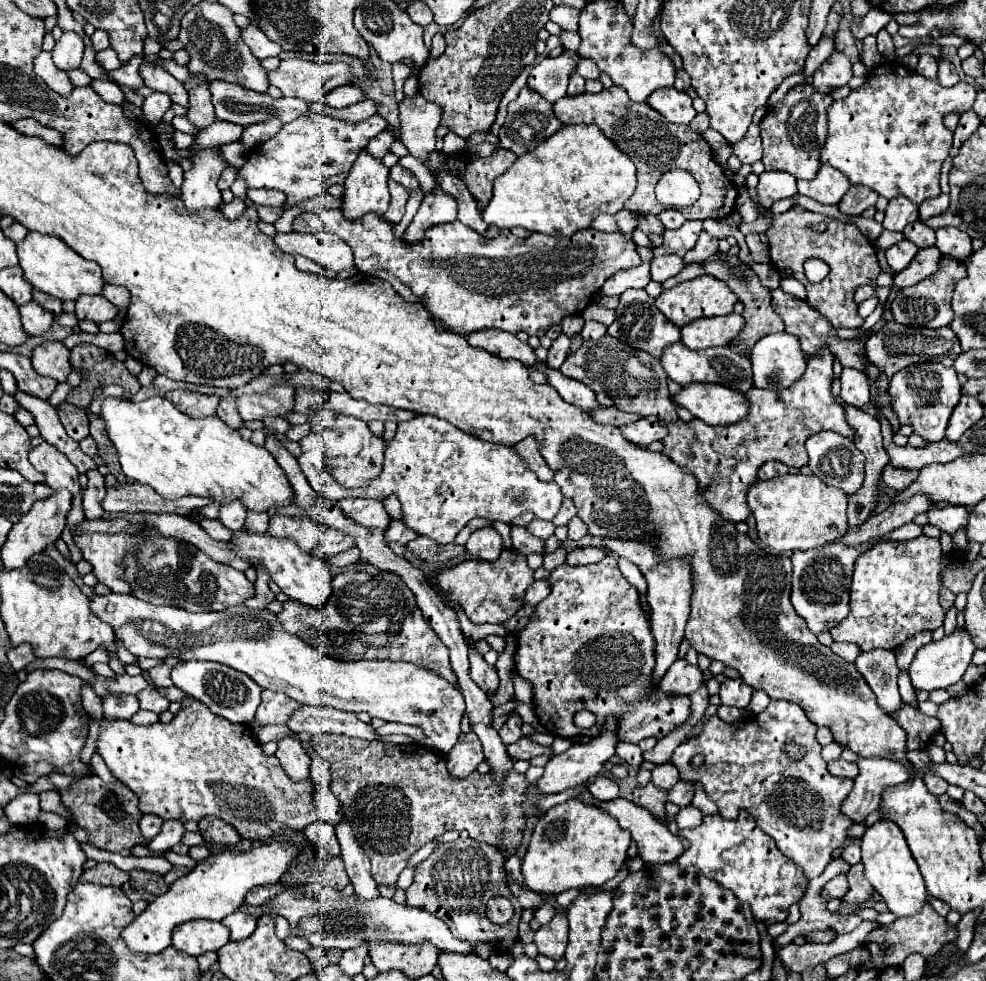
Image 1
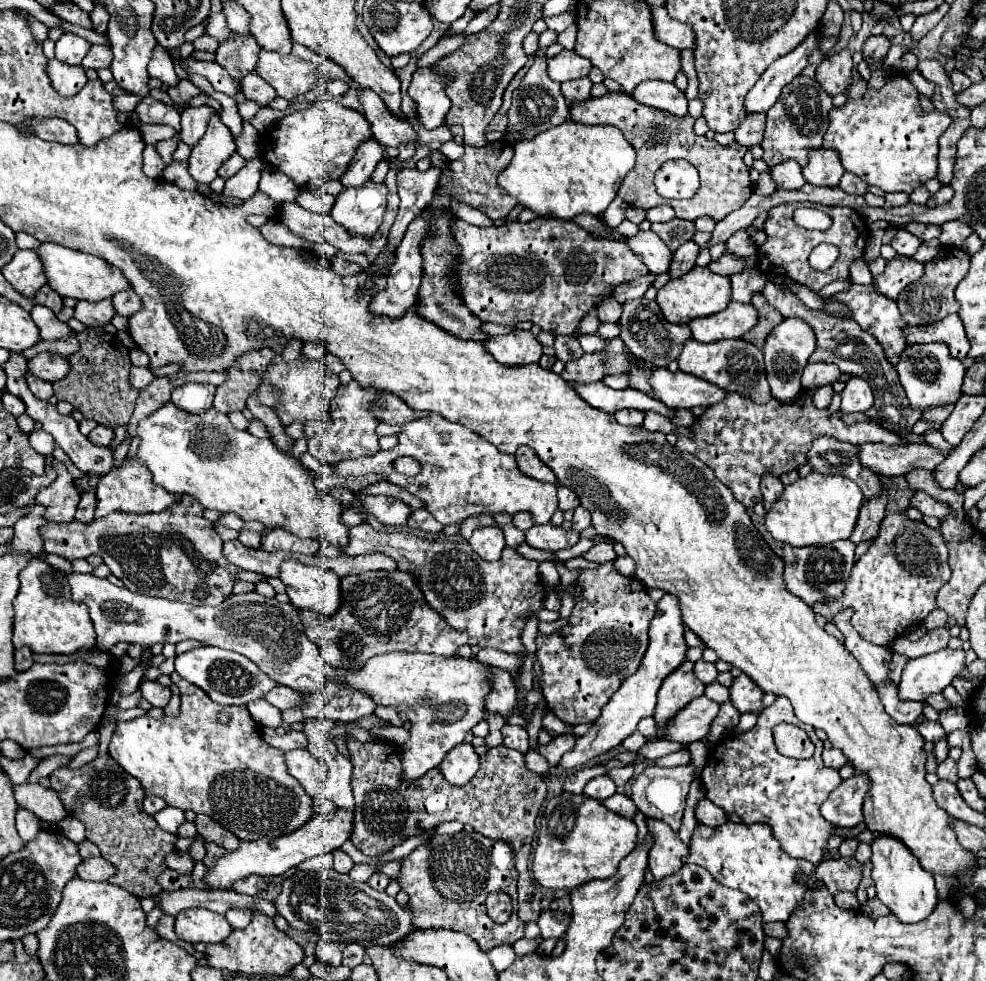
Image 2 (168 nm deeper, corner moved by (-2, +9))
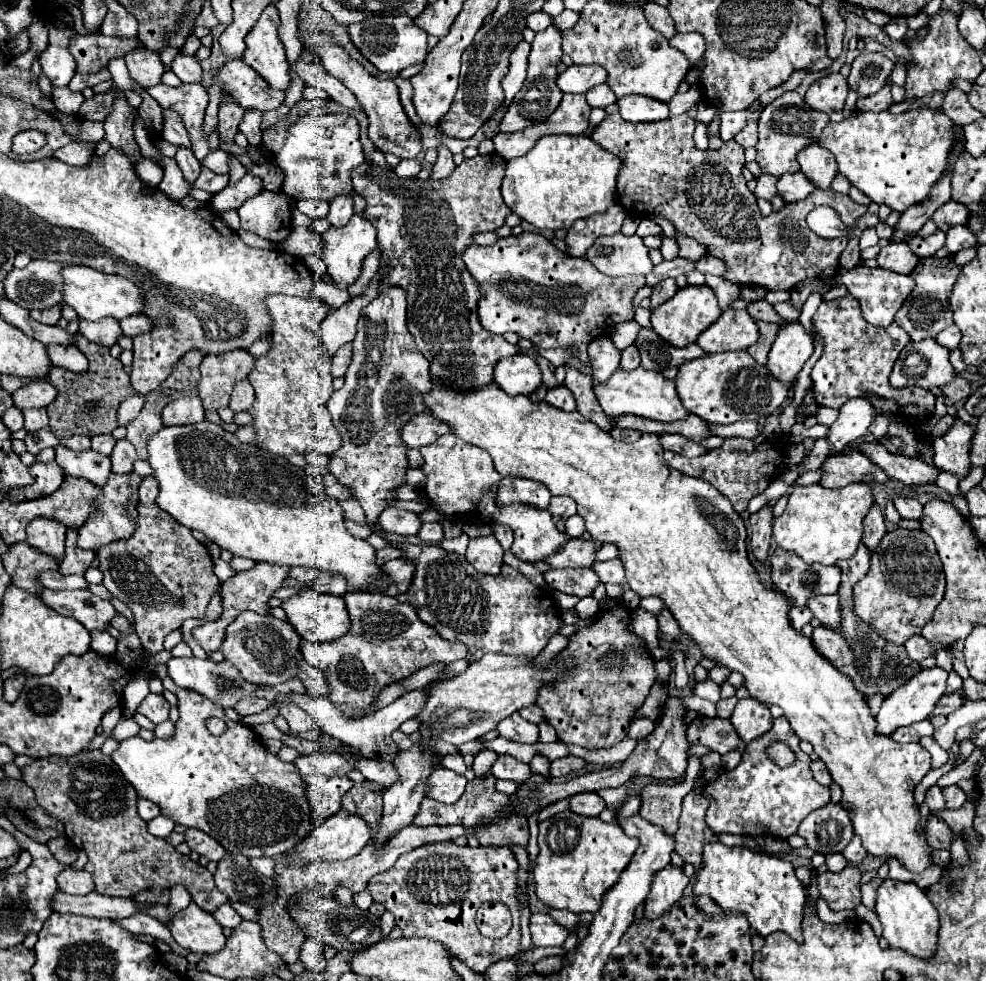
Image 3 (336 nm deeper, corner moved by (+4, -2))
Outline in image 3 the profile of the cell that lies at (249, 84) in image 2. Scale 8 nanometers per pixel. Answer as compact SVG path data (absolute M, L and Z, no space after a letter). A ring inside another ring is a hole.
M246 110L244 118L240 122L240 132L246 134L250 146L260 146L260 140L262 140L260 120L262 120L262 112L260 110Z

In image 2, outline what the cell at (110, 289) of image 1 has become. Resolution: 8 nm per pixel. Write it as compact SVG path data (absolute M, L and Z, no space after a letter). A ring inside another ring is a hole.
M132 289L116 293L116 295L112 297L112 303L114 303L114 307L116 307L116 313L122 315L122 317L128 317L128 315L136 313L136 311L140 309L140 305L142 305L142 303L140 303L140 297L138 297Z

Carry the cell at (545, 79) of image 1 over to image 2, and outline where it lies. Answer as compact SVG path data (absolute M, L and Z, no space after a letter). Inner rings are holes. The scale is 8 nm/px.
M564 49L560 55L548 59L548 75L558 83L588 77L590 69L592 69L592 63L588 59L576 55L576 51Z

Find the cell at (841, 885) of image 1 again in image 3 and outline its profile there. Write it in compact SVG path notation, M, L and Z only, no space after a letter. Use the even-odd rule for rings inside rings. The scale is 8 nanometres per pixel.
M846 866L842 872L824 872L818 874L818 890L826 900L828 908L850 910L860 904L860 870L856 866Z

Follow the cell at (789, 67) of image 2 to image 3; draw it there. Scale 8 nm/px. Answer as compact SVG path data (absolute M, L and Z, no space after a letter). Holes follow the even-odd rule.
M740 110L736 114L722 114L720 118L720 138L726 142L726 140L732 140L748 122L752 110Z

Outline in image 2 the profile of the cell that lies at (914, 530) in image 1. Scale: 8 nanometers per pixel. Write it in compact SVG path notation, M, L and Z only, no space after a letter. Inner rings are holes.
M848 539L836 541L822 547L792 547L784 545L784 583L790 593L800 597L804 603L812 605L816 601L838 599L844 591L846 579L850 577L854 565L854 549L856 545Z

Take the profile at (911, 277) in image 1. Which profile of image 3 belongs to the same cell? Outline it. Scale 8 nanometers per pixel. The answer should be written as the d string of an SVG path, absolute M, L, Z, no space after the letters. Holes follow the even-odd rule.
M856 266L848 272L838 272L836 282L844 284L848 288L848 292L860 300L862 306L862 314L866 318L866 322L874 324L874 326L888 326L894 322L894 314L898 312L898 308L902 306L902 302L908 298L908 294L914 290L914 278L910 274L898 274L886 268L868 268L868 266Z

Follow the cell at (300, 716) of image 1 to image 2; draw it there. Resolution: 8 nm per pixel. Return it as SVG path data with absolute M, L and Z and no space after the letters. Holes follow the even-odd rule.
M284 685L274 687L268 695L264 695L264 699L266 699L270 705L278 707L280 711L300 705L300 693L296 693L296 691L292 691L292 689L288 689L288 687L284 687Z

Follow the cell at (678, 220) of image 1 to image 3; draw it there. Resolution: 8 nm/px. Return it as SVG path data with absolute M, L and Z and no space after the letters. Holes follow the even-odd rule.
M642 218L642 222L640 222L636 234L638 234L640 238L650 236L650 234L662 234L662 228L660 228L654 220L650 220L650 218Z

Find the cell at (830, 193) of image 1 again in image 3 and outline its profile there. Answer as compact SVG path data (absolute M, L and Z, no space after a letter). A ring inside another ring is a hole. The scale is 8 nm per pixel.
M818 144L802 150L802 154L798 154L798 162L806 178L816 188L830 188L834 176L838 174L836 158L826 148L820 148Z

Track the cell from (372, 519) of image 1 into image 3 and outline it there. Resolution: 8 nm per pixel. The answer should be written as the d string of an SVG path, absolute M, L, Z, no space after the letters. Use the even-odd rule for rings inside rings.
M386 508L378 516L378 526L386 534L400 534L400 536L416 536L420 520L414 512L400 510L400 508Z

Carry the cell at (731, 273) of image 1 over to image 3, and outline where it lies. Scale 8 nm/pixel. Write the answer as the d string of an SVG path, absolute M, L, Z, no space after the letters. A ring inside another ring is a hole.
M756 322L758 324L758 328L760 328L760 338L758 338L758 342L754 344L754 346L750 346L748 348L748 352L750 352L750 356L758 362L758 364L766 364L766 356L768 356L768 350L770 350L770 346L772 346L772 342L774 342L774 338L776 338L776 332L778 332L778 324L766 324L766 322Z

